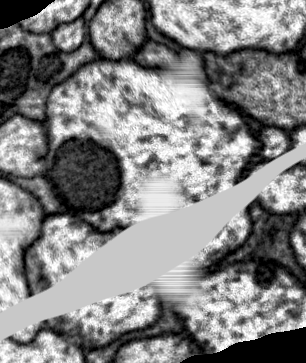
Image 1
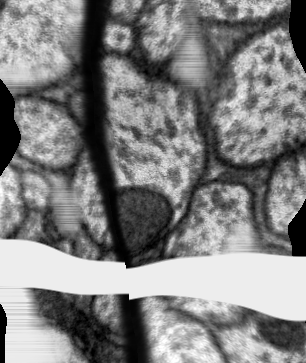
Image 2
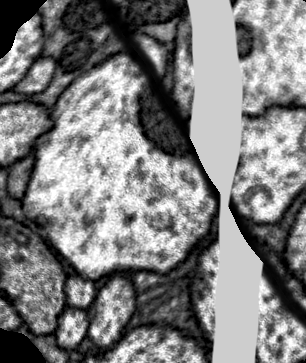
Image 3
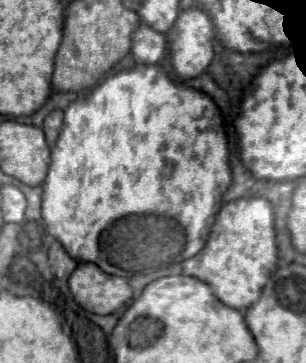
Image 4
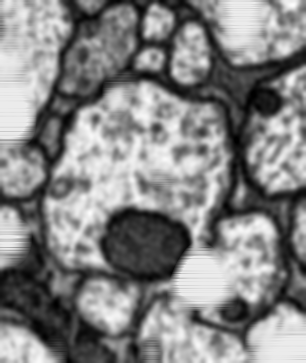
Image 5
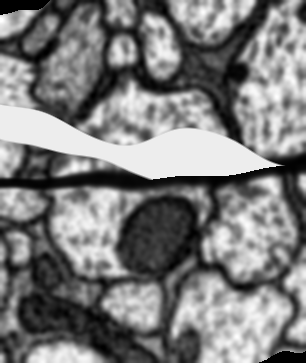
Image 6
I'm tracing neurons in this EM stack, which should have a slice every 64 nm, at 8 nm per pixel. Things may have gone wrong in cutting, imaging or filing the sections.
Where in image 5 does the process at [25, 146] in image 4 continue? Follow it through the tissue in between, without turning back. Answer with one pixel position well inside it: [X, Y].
[19, 168]

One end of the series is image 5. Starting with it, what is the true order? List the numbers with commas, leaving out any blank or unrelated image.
5, 1, 6, 3, 2, 4

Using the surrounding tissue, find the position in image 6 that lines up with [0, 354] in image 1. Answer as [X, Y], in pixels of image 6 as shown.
[305, 331]

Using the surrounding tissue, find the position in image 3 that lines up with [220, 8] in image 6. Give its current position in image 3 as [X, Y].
[162, 357]

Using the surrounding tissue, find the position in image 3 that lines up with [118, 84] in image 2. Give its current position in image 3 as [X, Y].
[102, 250]

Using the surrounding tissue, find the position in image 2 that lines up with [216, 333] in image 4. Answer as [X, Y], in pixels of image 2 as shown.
[172, 343]

